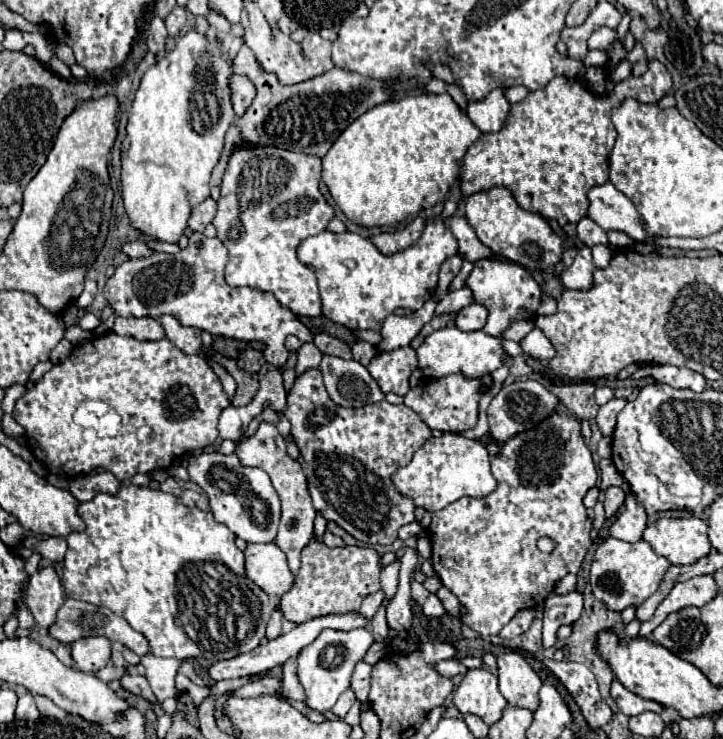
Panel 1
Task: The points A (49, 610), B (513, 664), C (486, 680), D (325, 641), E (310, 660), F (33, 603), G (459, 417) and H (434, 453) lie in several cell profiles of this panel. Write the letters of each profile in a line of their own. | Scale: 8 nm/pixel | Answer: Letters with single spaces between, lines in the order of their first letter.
A F
B
C
D E
G
H

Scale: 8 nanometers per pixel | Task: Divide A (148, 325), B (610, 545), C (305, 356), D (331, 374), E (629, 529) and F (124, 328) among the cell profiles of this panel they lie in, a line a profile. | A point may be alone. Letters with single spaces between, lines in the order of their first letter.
A F
B
C
D
E

